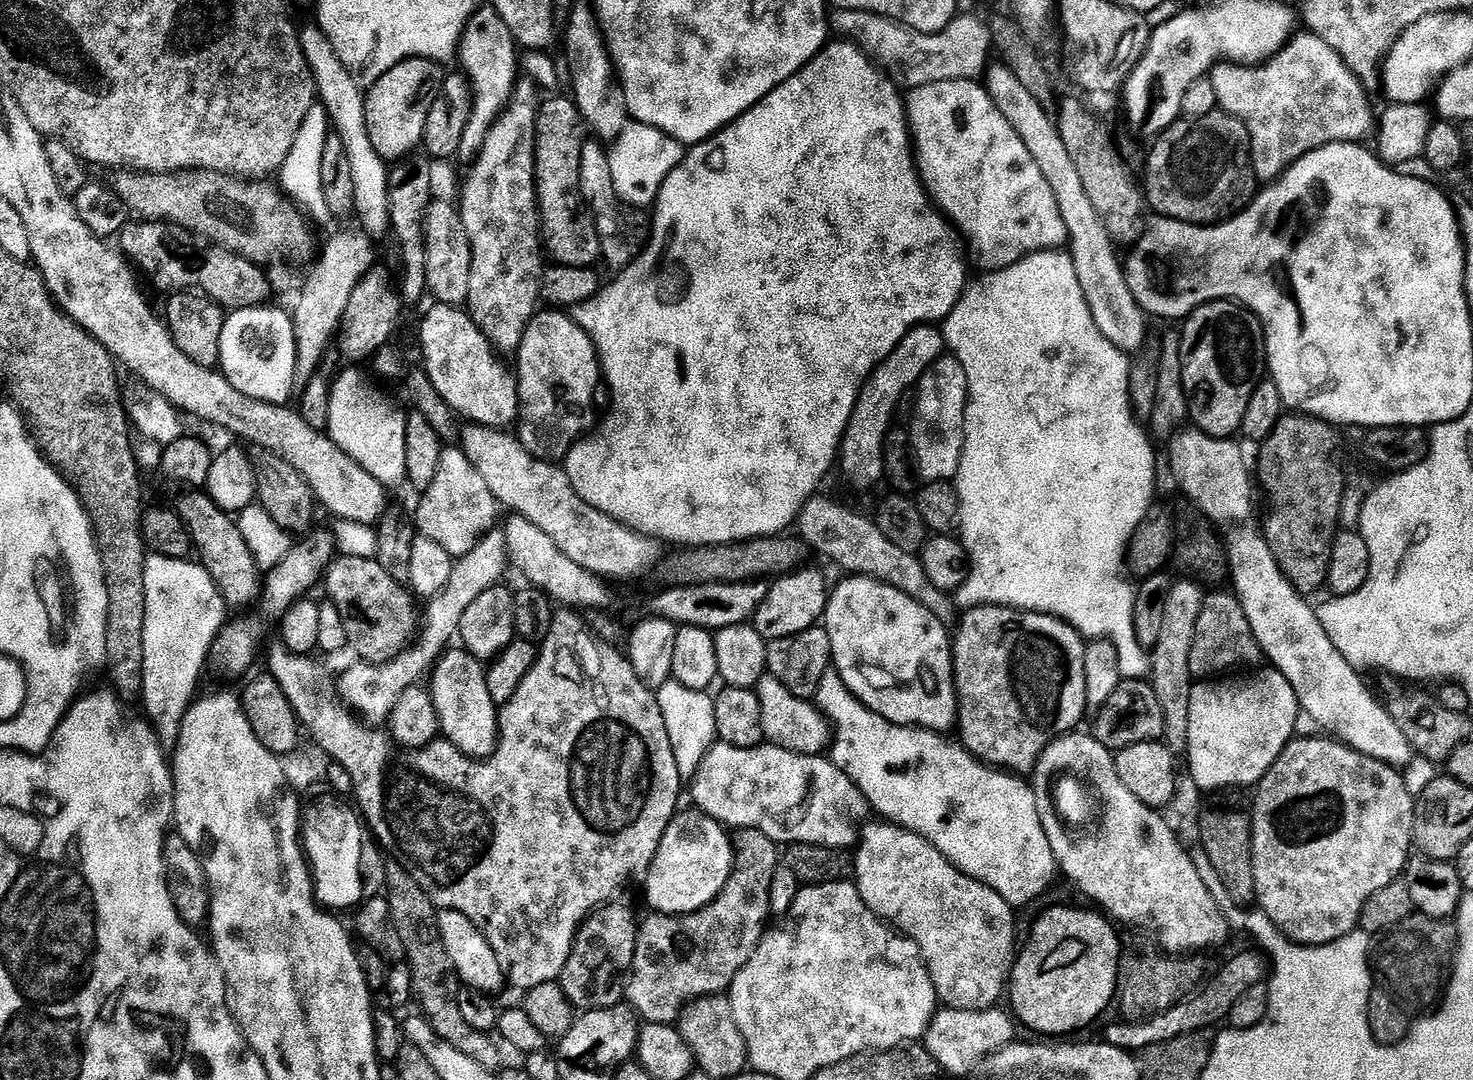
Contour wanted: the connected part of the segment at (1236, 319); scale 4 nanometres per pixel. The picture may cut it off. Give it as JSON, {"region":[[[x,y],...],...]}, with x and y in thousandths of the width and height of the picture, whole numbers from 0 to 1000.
{"region":[[[825,278],[813,285],[803,297],[802,304],[802,354],[809,392],[826,407],[838,405],[843,394],[849,365],[851,365],[859,344],[858,303],[847,285],[836,278]]]}

